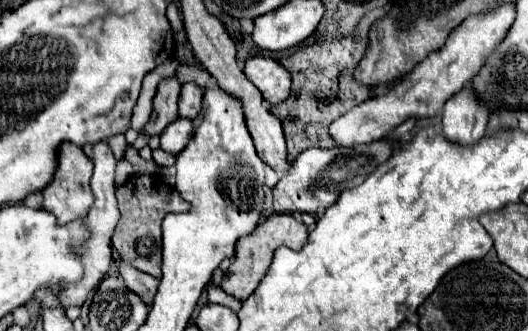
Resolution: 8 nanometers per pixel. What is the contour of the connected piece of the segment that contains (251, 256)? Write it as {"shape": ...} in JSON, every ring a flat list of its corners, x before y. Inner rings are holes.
{"shape":[[273,214,269,216,261,226,255,228,255,232,251,232,249,236,243,236,237,242,237,250,235,250,235,260,229,268,229,272,225,274,221,288,227,290,227,294,235,296,237,300,245,300,249,298,249,294,259,286,259,282,263,280,265,272,271,266,271,258,273,252,279,246,289,246,289,248,301,248,307,242,307,226,293,214]]}

